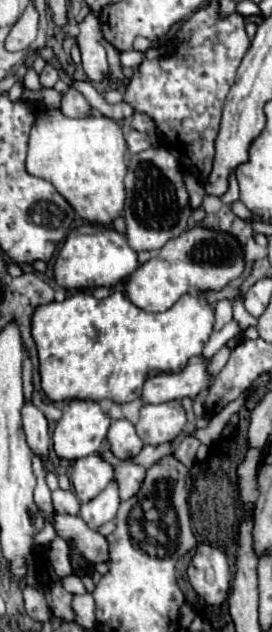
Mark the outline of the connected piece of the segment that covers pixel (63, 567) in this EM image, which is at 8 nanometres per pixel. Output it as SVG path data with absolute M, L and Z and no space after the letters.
M54 539L54 541L46 547L46 553L48 553L48 561L50 561L52 569L56 571L56 575L58 575L60 579L72 575L70 549L68 549L66 541L62 541L62 539Z

